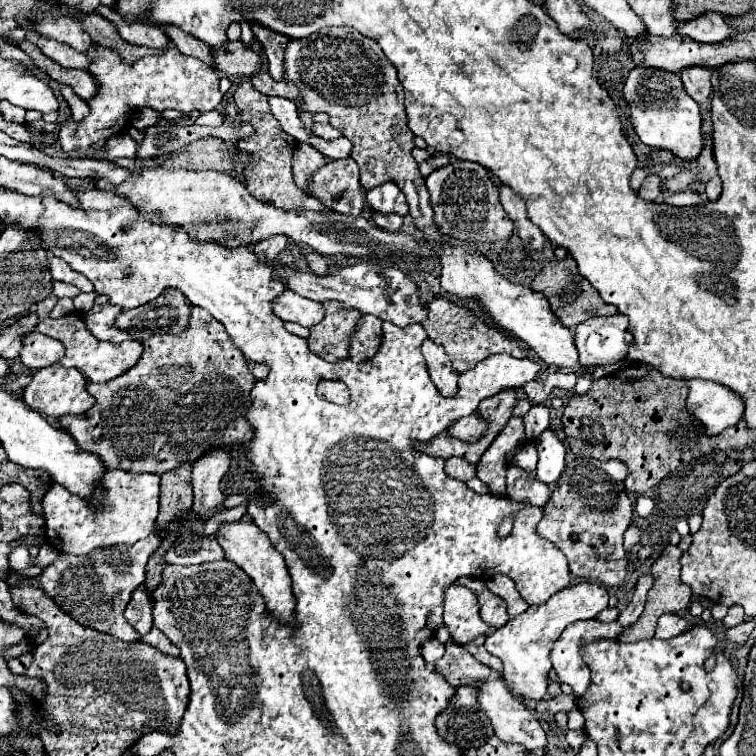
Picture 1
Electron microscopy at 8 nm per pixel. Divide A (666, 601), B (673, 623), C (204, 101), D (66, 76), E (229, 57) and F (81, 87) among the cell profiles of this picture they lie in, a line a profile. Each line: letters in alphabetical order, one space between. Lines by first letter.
A
B
C
D F
E

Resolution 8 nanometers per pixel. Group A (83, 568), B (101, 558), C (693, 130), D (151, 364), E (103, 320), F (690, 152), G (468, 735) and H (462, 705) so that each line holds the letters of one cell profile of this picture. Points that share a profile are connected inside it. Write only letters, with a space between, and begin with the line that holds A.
A B
C F
D
E
G H

